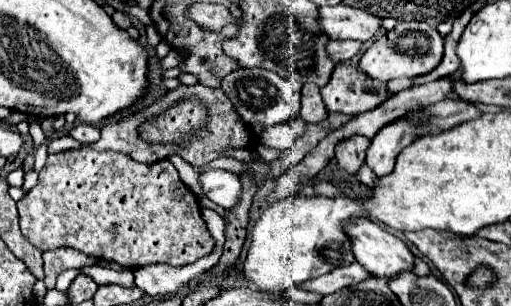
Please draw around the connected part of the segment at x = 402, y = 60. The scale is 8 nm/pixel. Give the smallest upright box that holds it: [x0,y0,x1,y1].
[358,21,442,81]

